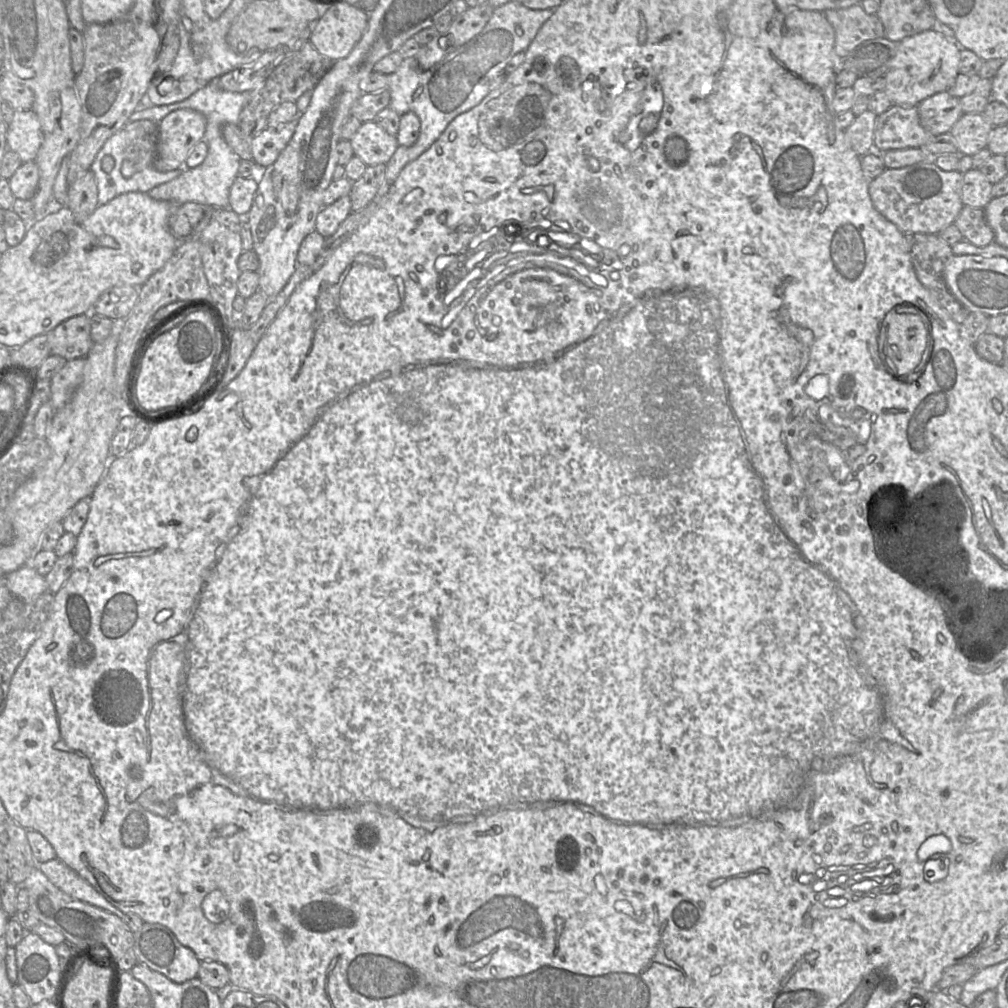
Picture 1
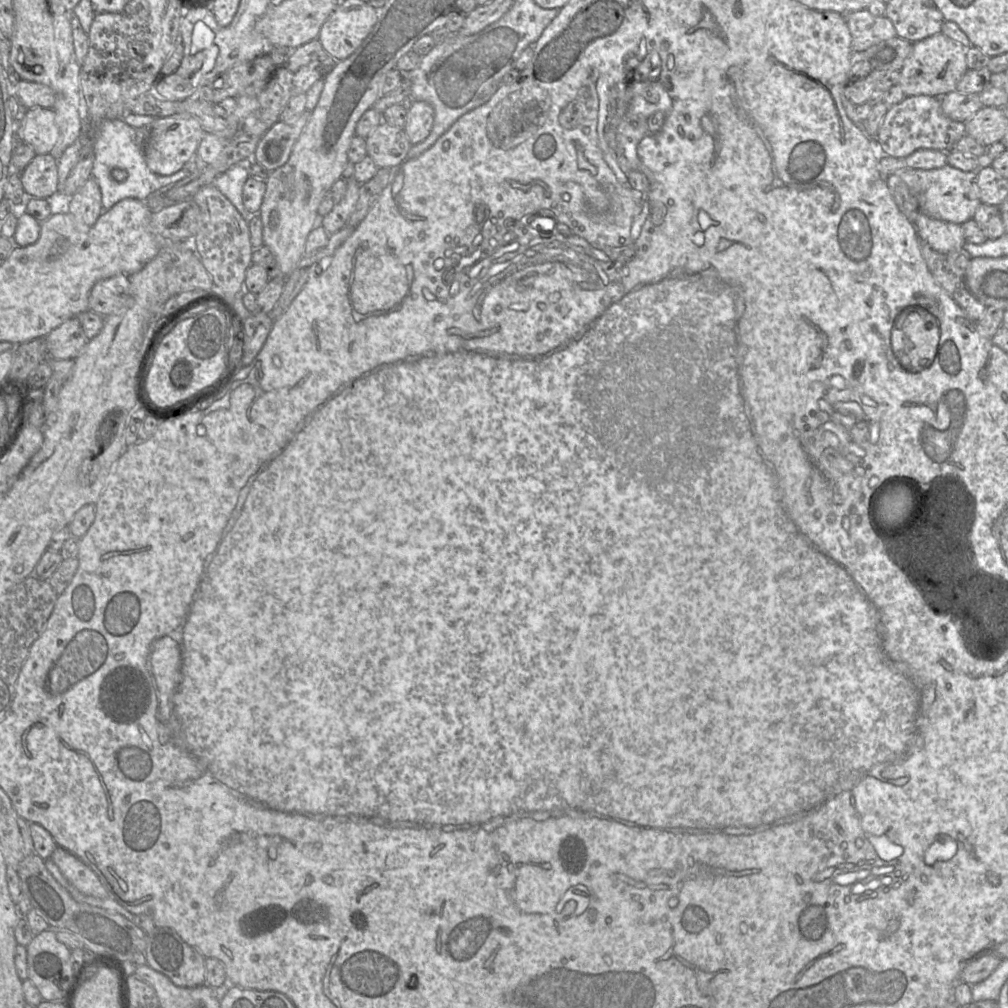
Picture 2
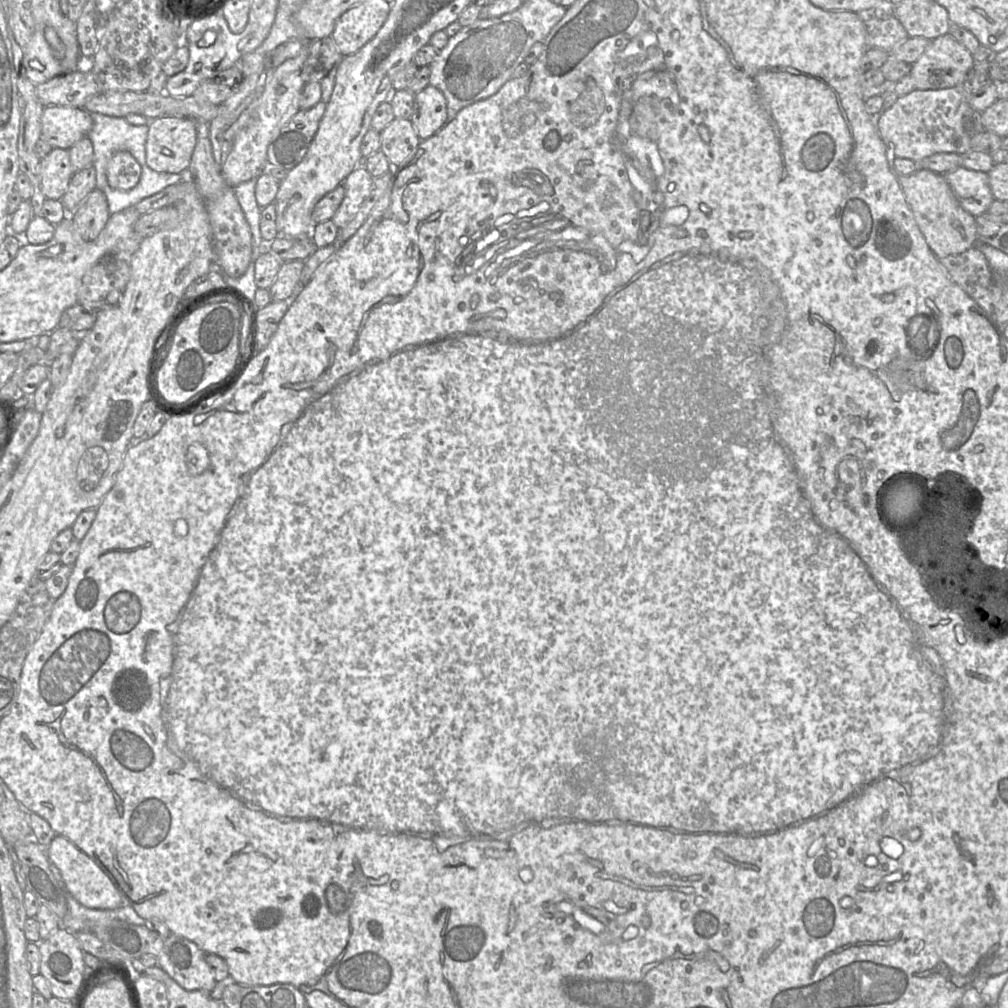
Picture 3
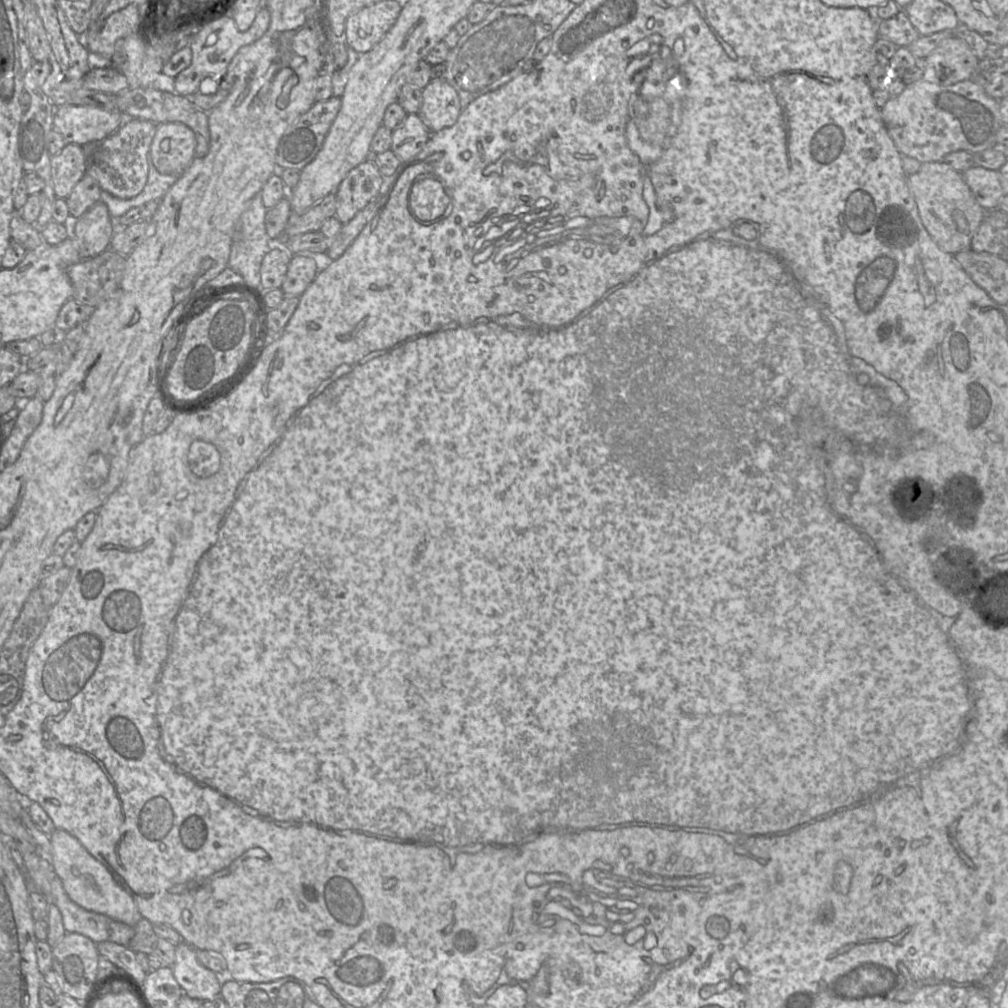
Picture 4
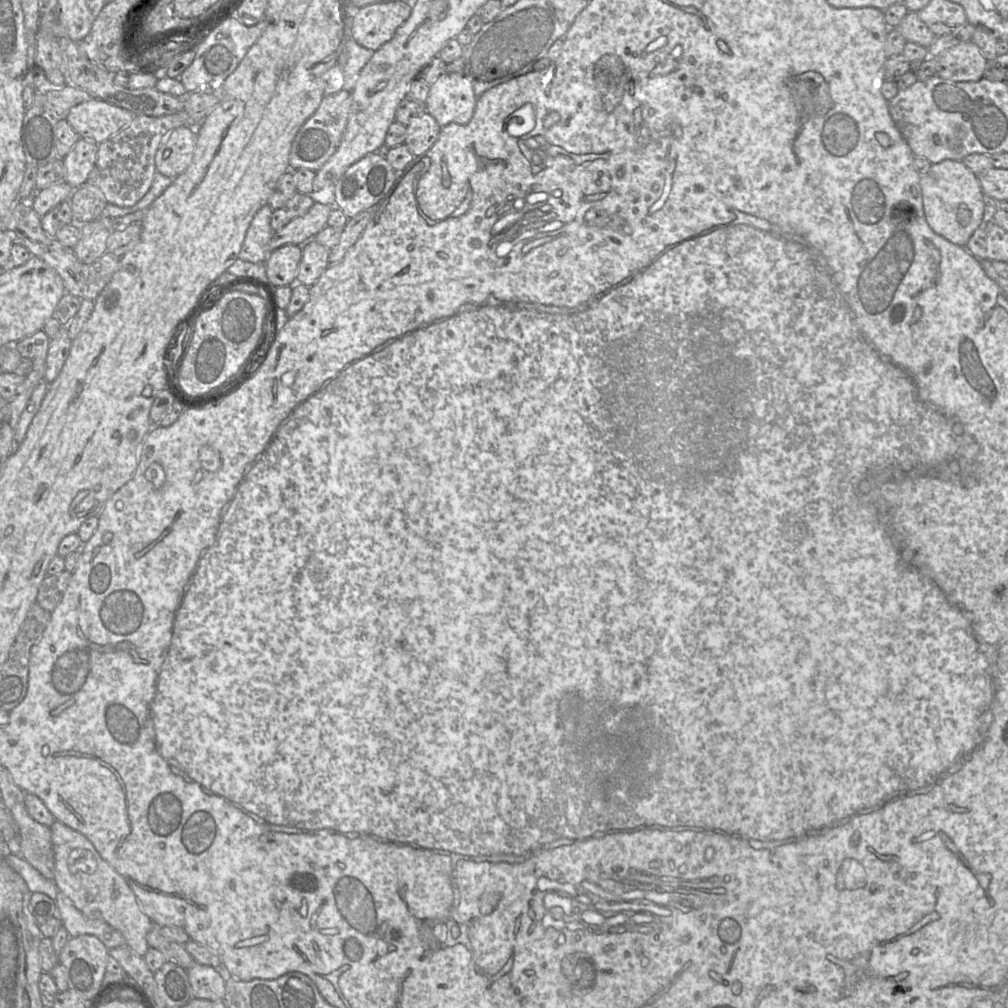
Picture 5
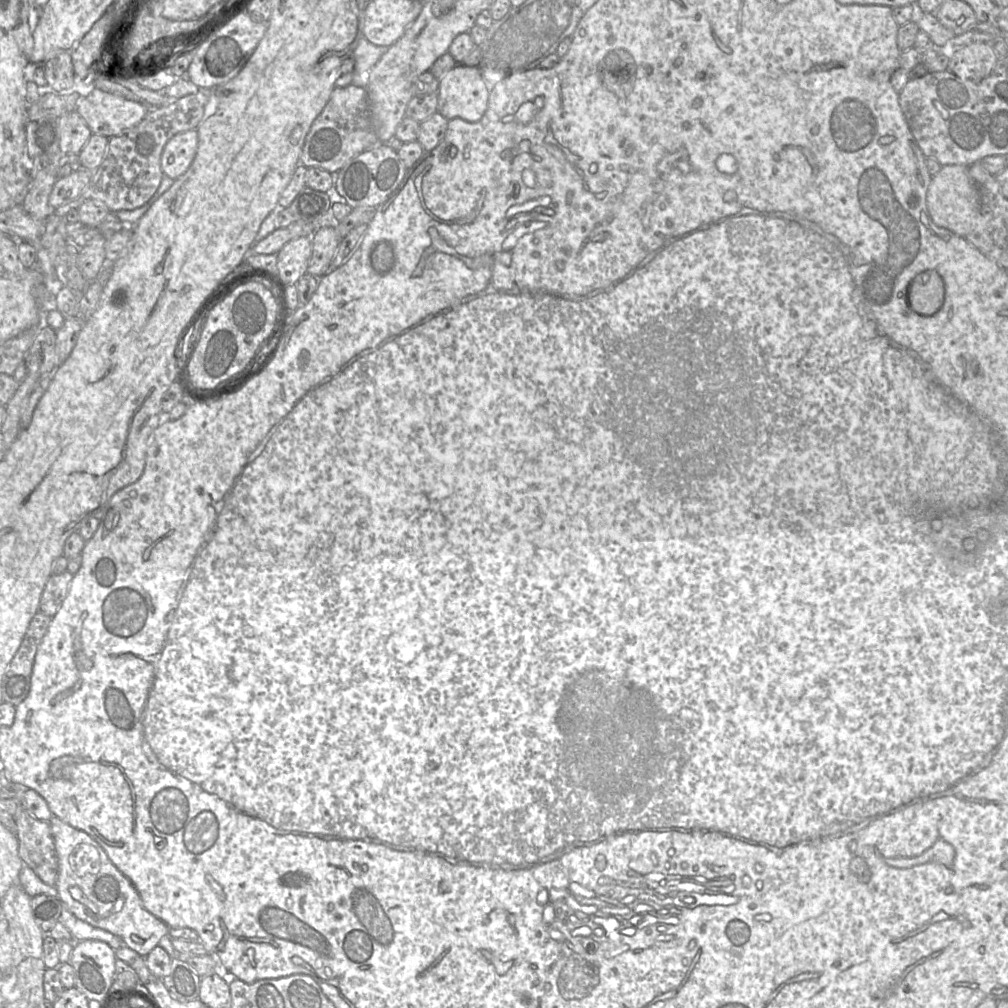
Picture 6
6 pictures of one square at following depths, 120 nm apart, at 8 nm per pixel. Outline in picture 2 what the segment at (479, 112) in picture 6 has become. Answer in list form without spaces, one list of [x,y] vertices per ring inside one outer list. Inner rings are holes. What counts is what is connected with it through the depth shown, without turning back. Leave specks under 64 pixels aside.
[[[410,100],[404,131],[412,145],[425,140],[431,132],[434,122],[434,109],[430,104],[419,100]]]

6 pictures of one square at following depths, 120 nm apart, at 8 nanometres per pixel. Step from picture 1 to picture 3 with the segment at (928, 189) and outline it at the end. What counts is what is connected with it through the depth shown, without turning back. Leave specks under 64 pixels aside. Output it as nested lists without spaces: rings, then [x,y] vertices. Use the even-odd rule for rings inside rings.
[[[963,166],[941,173],[952,188],[963,209],[978,216],[985,213],[994,200],[988,172],[968,169]]]

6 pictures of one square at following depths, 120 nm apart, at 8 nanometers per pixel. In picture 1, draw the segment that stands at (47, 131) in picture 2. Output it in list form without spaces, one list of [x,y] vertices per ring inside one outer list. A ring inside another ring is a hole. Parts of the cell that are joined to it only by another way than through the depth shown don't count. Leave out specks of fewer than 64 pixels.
[[[33,110],[14,112],[6,135],[7,148],[16,152],[22,163],[35,161],[42,138],[41,124]]]

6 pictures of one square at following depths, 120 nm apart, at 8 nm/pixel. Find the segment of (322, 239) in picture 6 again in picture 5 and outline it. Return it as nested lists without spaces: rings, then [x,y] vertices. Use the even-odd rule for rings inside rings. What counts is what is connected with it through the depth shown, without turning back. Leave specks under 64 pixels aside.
[[[310,239],[302,245],[302,256],[299,264],[296,283],[311,287],[330,265],[330,249]]]

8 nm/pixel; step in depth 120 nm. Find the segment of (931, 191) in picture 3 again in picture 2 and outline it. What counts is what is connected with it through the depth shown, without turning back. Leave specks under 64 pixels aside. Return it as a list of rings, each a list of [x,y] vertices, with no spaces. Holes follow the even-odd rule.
[[[919,213],[913,222],[921,241],[941,253],[962,250],[966,240],[961,224],[947,222]]]

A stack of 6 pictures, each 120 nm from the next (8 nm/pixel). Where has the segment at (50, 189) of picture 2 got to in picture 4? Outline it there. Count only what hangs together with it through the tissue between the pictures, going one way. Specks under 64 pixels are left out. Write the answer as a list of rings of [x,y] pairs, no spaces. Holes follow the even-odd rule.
[[[76,143],[67,144],[62,151],[51,157],[51,185],[57,198],[66,199],[74,186],[87,173],[88,159],[86,158],[82,145]]]

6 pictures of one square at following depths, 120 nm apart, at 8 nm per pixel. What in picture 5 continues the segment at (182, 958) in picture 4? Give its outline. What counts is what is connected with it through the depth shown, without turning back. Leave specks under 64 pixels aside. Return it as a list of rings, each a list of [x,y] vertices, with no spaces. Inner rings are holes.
[[[194,963],[185,969],[192,987],[192,996],[196,999],[224,1001],[226,984],[217,968]]]

